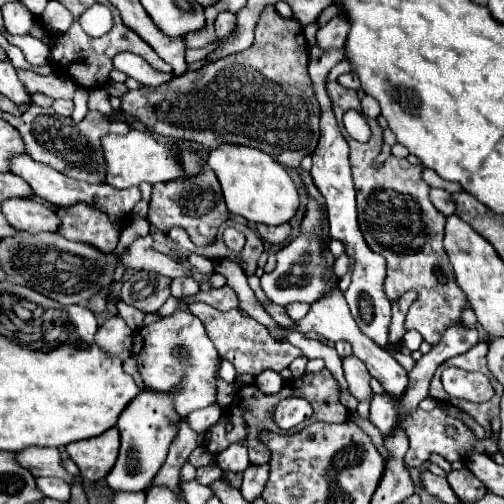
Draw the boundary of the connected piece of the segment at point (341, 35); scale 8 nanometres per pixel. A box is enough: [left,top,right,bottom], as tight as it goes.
[318,15,348,47]

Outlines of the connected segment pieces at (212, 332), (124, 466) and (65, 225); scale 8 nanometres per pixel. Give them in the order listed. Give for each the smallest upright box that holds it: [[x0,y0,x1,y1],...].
[[188,303,302,377],[106,391,180,493],[58,203,120,253]]

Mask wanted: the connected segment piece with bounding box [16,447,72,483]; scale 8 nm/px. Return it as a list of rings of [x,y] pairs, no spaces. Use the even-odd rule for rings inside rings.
[[[26,447],[16,453],[16,463],[28,469],[34,477],[62,477],[72,483],[72,477],[64,473],[60,467],[60,451],[58,449],[42,449],[42,447]]]

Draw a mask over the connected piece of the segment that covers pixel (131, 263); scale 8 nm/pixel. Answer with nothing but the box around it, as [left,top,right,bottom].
[122,235,188,279]

